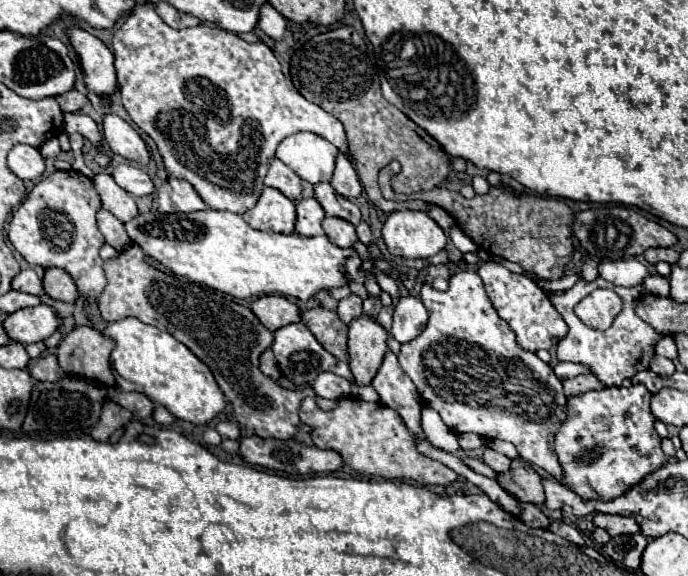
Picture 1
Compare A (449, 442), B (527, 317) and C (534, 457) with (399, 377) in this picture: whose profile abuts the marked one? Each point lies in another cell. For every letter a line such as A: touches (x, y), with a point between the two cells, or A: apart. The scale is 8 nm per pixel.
A: touches (420, 423)
B: apart
C: touches (410, 378)

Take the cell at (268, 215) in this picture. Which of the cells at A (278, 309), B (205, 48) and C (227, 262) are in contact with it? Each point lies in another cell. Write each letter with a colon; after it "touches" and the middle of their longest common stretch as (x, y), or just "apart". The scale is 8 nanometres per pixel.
A: apart
B: touches (256, 201)
C: touches (264, 230)

